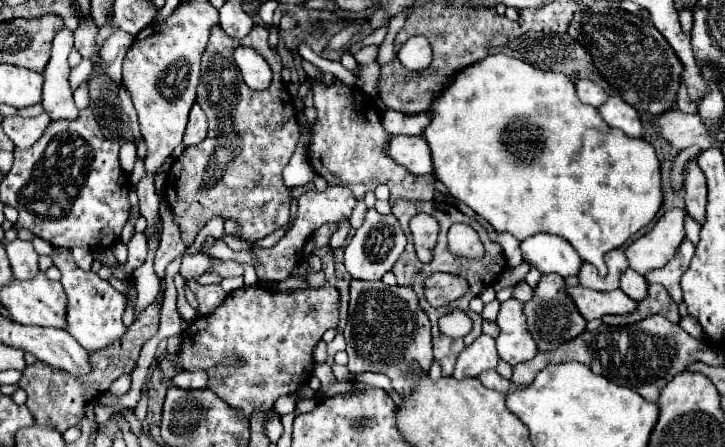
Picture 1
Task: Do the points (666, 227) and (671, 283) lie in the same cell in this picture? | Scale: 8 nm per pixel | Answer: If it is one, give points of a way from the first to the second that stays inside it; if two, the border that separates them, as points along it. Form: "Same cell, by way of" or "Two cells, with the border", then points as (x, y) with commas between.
Two cells, with the border (644, 275), (650, 271), (665, 267), (666, 263), (669, 263), (670, 259), (677, 255), (678, 247), (681, 247), (681, 244), (686, 239)

